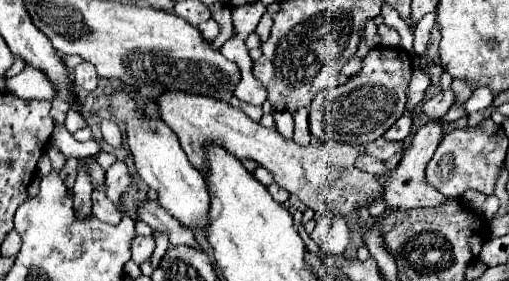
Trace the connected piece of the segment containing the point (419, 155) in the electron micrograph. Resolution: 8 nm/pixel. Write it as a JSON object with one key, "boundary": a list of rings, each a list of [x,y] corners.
{"boundary":[[[432,121],[432,123],[424,123],[412,135],[408,147],[404,149],[404,157],[400,159],[398,167],[390,173],[390,177],[384,183],[382,201],[386,203],[386,209],[394,211],[394,209],[414,209],[414,207],[436,207],[438,203],[446,203],[446,197],[438,195],[438,191],[434,191],[434,187],[430,187],[424,179],[426,163],[430,161],[430,155],[434,155],[444,133],[446,133],[446,127],[438,121]]]}

